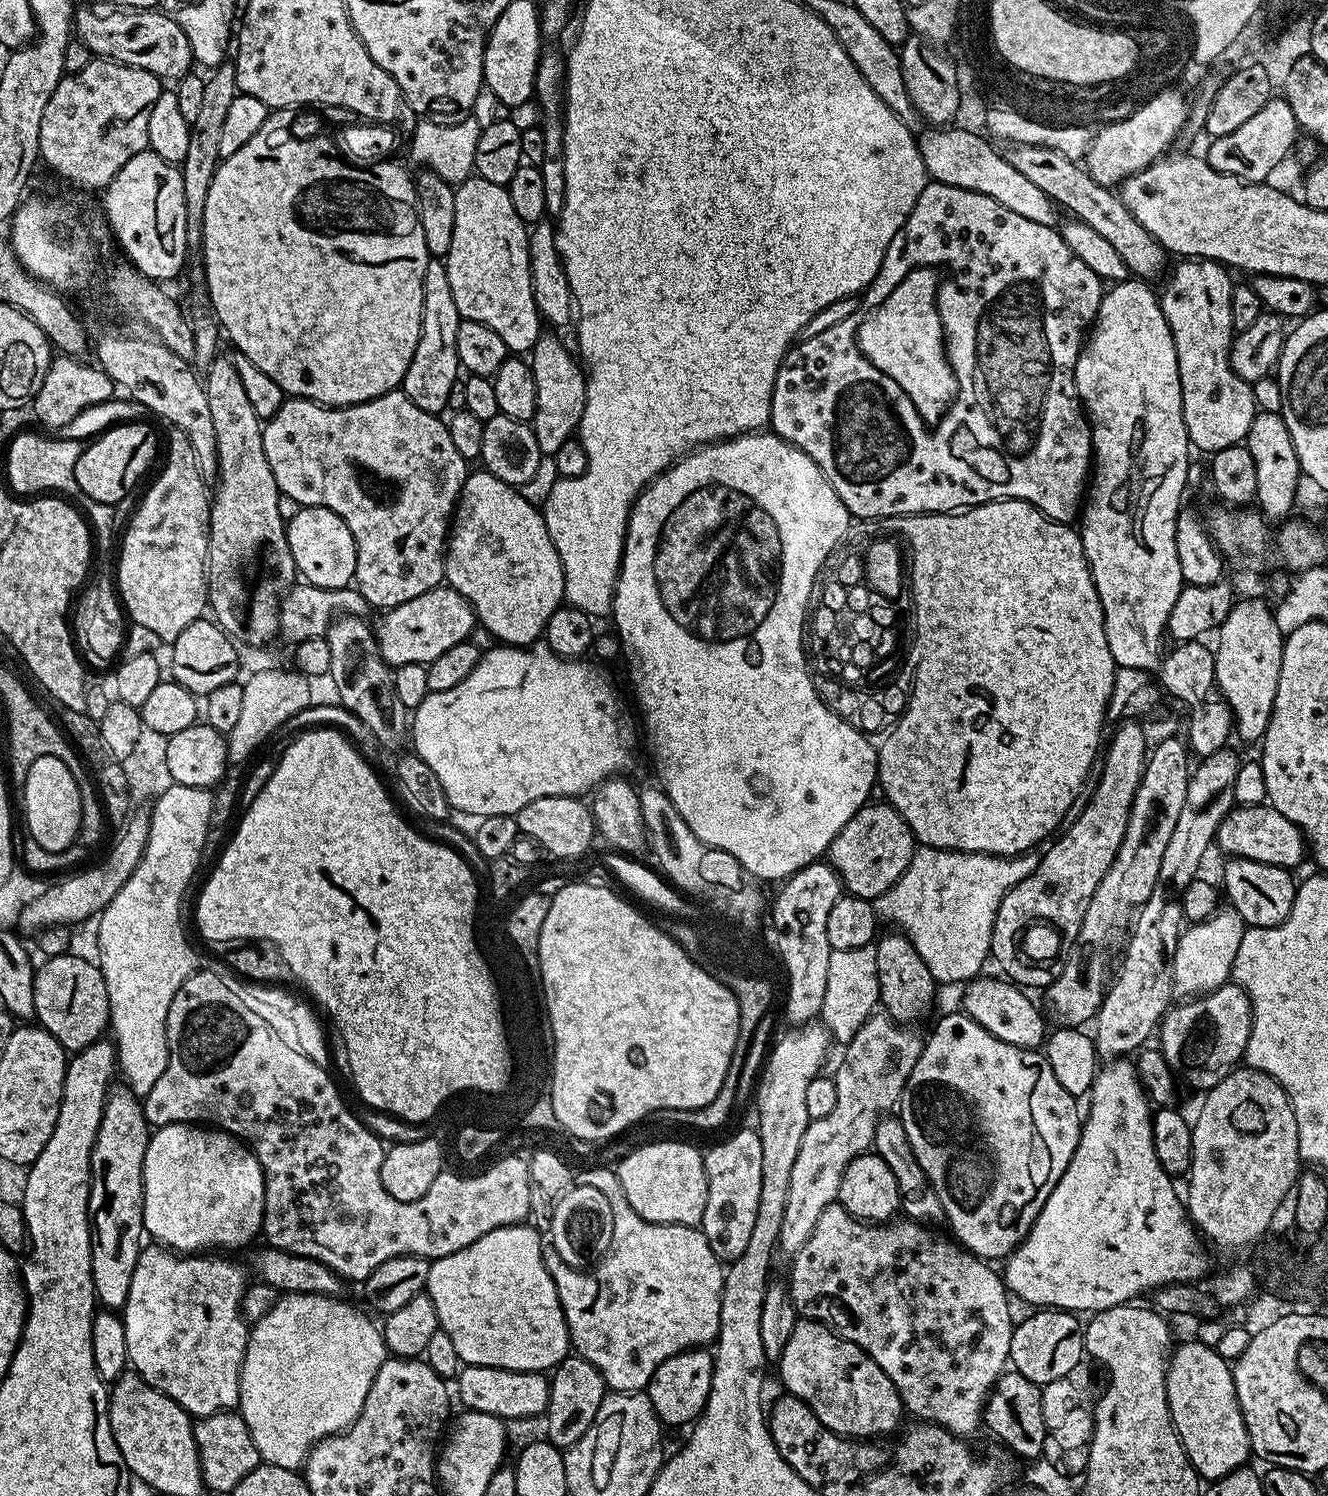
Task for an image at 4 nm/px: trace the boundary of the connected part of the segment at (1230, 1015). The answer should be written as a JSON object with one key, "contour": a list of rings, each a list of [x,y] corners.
{"contour":[[[1234,982],[1222,985],[1221,988],[1207,992],[1205,996],[1185,999],[1183,1002],[1173,1003],[1164,1014],[1158,1029],[1160,1044],[1158,1051],[1164,1055],[1164,1061],[1176,1073],[1181,1081],[1184,1080],[1192,1088],[1207,1090],[1216,1087],[1222,1078],[1228,1077],[1229,1072],[1237,1067],[1236,1063],[1244,1060],[1244,1051],[1250,1038],[1252,1029],[1252,1003],[1245,988],[1240,988]]]}

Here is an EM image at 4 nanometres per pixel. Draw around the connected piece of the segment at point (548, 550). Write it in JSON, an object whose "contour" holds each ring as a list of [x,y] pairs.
{"contour":[[[487,470],[469,471],[456,500],[444,553],[447,587],[458,590],[476,612],[479,627],[508,646],[532,646],[544,635],[544,627],[564,600],[564,571],[550,542],[541,509],[523,496],[523,491],[502,482]]]}

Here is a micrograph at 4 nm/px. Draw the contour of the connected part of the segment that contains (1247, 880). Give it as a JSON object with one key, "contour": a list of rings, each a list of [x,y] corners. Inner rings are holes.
{"contour":[[[1241,856],[1229,859],[1224,868],[1222,892],[1230,903],[1231,911],[1237,912],[1245,925],[1253,928],[1269,928],[1286,922],[1294,906],[1297,881],[1292,881],[1293,873],[1287,868],[1279,868],[1266,862],[1254,862]]]}

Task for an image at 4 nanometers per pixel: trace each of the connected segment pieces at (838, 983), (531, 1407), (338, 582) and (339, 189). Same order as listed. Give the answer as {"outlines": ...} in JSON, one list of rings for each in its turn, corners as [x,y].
{"outlines":[[[[873,943],[853,950],[832,950],[819,1019],[835,1041],[847,1044],[875,1013],[882,991],[877,974],[877,950]]],[[[469,1364],[461,1367],[454,1381],[454,1392],[460,1395],[463,1407],[470,1412],[494,1414],[505,1422],[520,1420],[523,1416],[536,1416],[547,1413],[550,1390],[547,1375],[538,1372],[515,1372],[494,1366]]],[[[301,506],[298,514],[287,521],[288,545],[296,563],[297,573],[307,583],[319,588],[347,588],[353,583],[356,574],[356,547],[354,538],[338,518],[325,508],[305,508]]],[[[277,108],[269,111],[266,122],[262,122],[262,130],[258,130],[258,134],[254,134],[254,138],[250,138],[250,142],[246,142],[246,146],[242,146],[242,150],[237,150],[235,154],[223,157],[216,167],[213,180],[210,182],[209,194],[206,196],[203,256],[202,271],[204,273],[204,284],[206,289],[208,288],[208,300],[212,303],[210,308],[222,329],[223,335],[227,339],[228,336],[232,339],[233,345],[231,347],[235,351],[246,354],[246,358],[250,358],[250,362],[254,362],[254,366],[258,366],[258,370],[262,370],[268,377],[274,378],[274,382],[278,382],[278,386],[282,386],[282,390],[289,397],[312,400],[315,404],[326,404],[329,408],[345,408],[351,404],[361,404],[367,400],[373,400],[387,392],[395,392],[403,385],[404,375],[410,366],[410,358],[414,358],[414,350],[418,346],[418,338],[420,337],[422,310],[424,309],[422,282],[430,257],[426,250],[426,238],[422,234],[422,222],[418,218],[418,210],[416,209],[416,185],[410,172],[408,176],[407,170],[400,168],[399,163],[393,162],[389,168],[372,168],[372,172],[356,172],[356,168],[344,168],[344,164],[340,164],[340,160],[336,160],[336,156],[328,156],[328,144],[324,144],[324,140],[316,140],[316,144],[300,144],[300,140],[292,140],[292,136],[288,136],[288,108]]]]}

